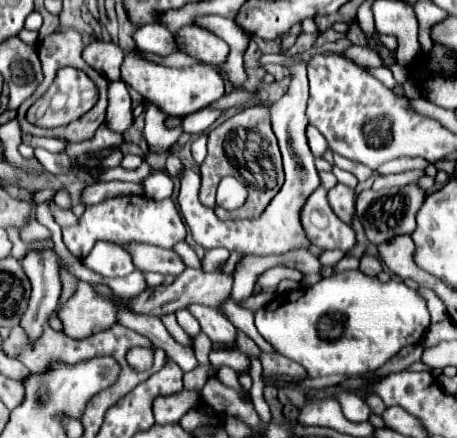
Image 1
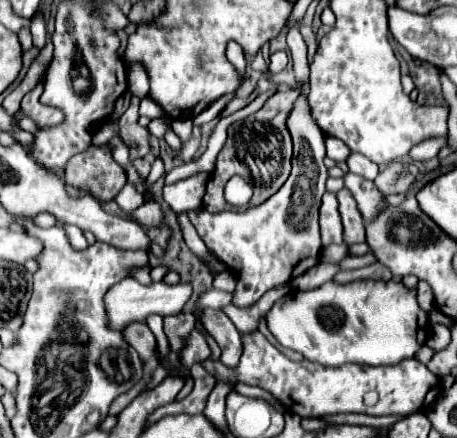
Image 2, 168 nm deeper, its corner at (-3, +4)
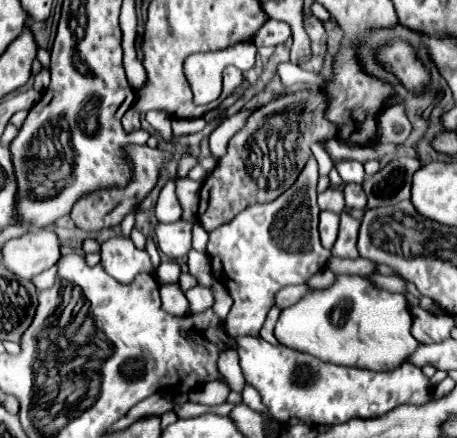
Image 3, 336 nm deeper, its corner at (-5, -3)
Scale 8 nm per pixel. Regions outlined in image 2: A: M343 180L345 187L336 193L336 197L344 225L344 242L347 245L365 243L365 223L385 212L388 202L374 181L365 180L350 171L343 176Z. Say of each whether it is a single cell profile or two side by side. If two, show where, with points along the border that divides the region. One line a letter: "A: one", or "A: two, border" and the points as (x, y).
A: two, border (344, 187), (351, 193), (356, 207), (365, 222)

